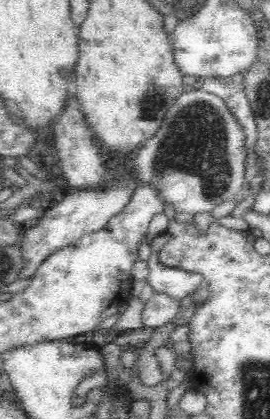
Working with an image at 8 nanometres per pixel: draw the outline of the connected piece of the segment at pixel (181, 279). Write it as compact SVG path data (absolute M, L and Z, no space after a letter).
M161 233L150 241L150 260L148 260L148 281L154 292L166 293L176 299L184 299L192 295L203 282L202 276L197 272L188 272L161 264L159 253L168 244L172 236Z

